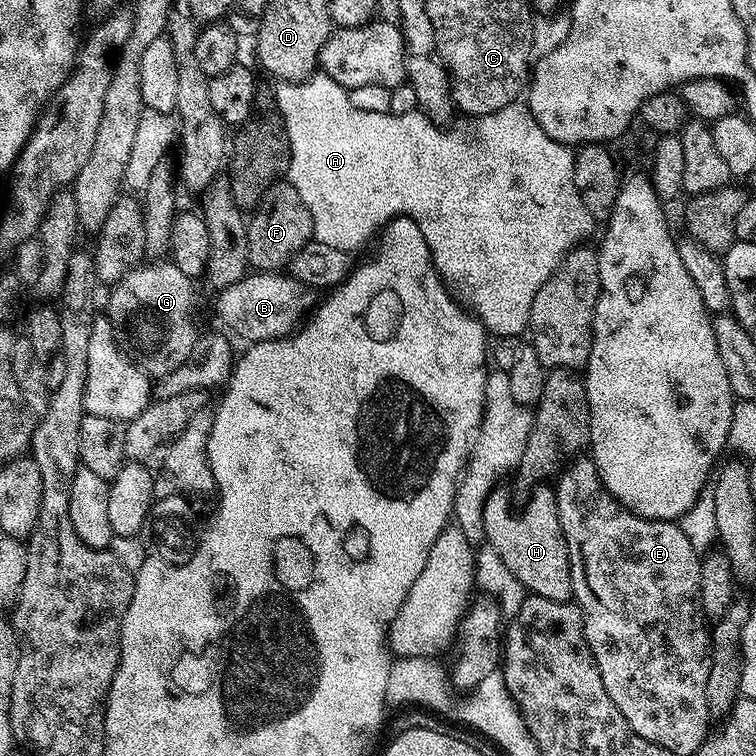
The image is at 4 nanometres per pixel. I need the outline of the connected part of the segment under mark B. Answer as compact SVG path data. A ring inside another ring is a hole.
M257 271L234 282L229 288L219 289L220 316L238 335L245 336L245 341L277 340L291 336L313 311L318 300L317 293L291 274L280 275L284 274Z

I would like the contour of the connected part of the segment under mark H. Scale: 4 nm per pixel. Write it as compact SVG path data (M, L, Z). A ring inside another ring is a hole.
M504 486L492 489L484 507L484 540L486 544L498 552L506 568L513 572L522 586L533 596L550 598L551 600L572 600L572 579L570 578L570 558L568 557L568 543L562 534L562 526L556 509L556 493L551 487L536 486L532 497L524 504L519 512L512 508L512 500Z

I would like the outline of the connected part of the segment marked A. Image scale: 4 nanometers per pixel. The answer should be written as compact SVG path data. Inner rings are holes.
M316 74L311 77L311 79L301 80L299 82L280 82L275 85L277 88L274 88L275 94L274 99L276 101L277 109L282 110L282 115L284 118L284 130L285 132L290 134L290 139L292 142L292 163L290 165L290 183L294 185L294 187L300 189L300 197L302 198L302 202L306 202L308 204L308 209L310 210L310 218L314 221L314 239L318 242L326 242L327 244L332 244L334 246L334 250L342 250L343 252L352 254L355 253L354 250L356 248L356 227L360 227L364 232L372 232L375 233L377 229L381 227L385 223L385 220L389 217L389 211L392 211L392 214L403 214L409 216L410 219L417 221L420 225L420 229L422 230L422 238L426 242L426 246L430 250L430 254L432 255L432 265L435 266L437 272L440 273L445 285L467 307L470 309L472 315L477 316L479 320L484 323L485 329L489 333L495 334L495 332L524 332L526 328L526 318L530 314L530 310L532 309L532 299L536 297L536 291L540 289L540 285L547 282L549 276L552 275L553 272L556 271L557 263L564 259L565 252L571 250L571 248L583 245L585 243L584 240L587 238L588 234L588 208L584 205L584 200L582 197L581 189L575 187L572 182L572 173L576 169L577 165L574 163L574 152L571 147L562 145L558 143L554 138L550 138L550 134L546 130L542 130L542 126L537 122L534 118L534 114L532 113L531 107L524 106L524 108L520 108L521 106L513 106L510 108L503 108L502 110L498 110L493 116L482 116L479 117L475 121L472 122L464 122L468 124L460 124L456 129L449 127L447 130L438 130L437 125L429 121L428 117L423 114L415 114L416 116L371 116L370 113L367 112L364 108L356 108L356 104L351 100L349 95L349 89L342 87L340 84L333 84L332 80L329 76L325 76L323 74Z

